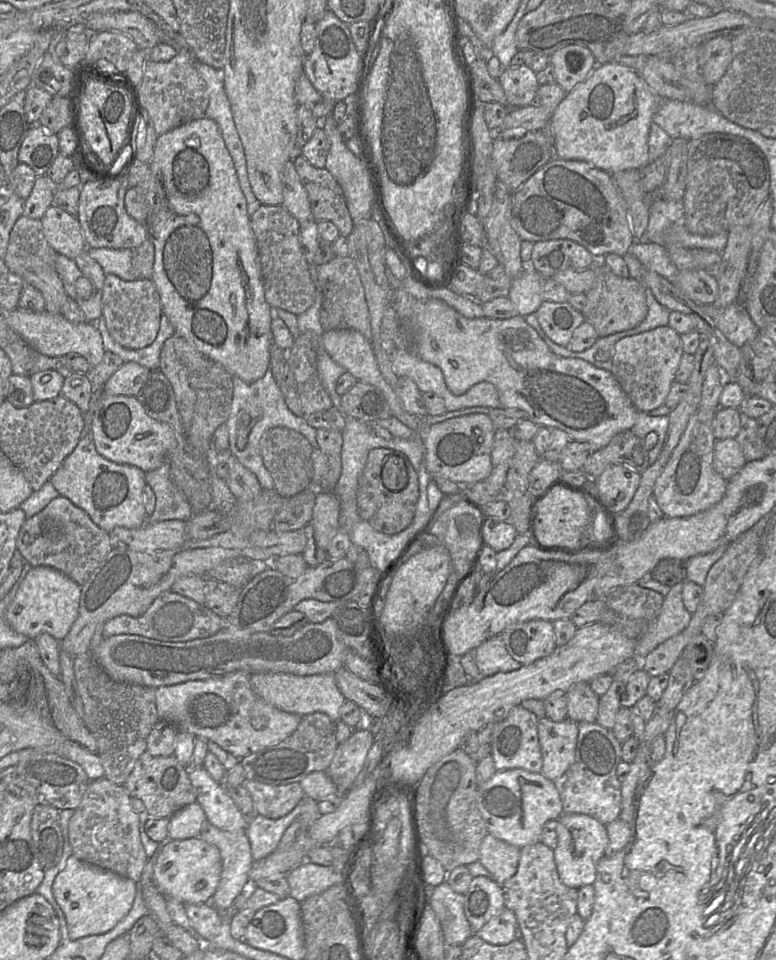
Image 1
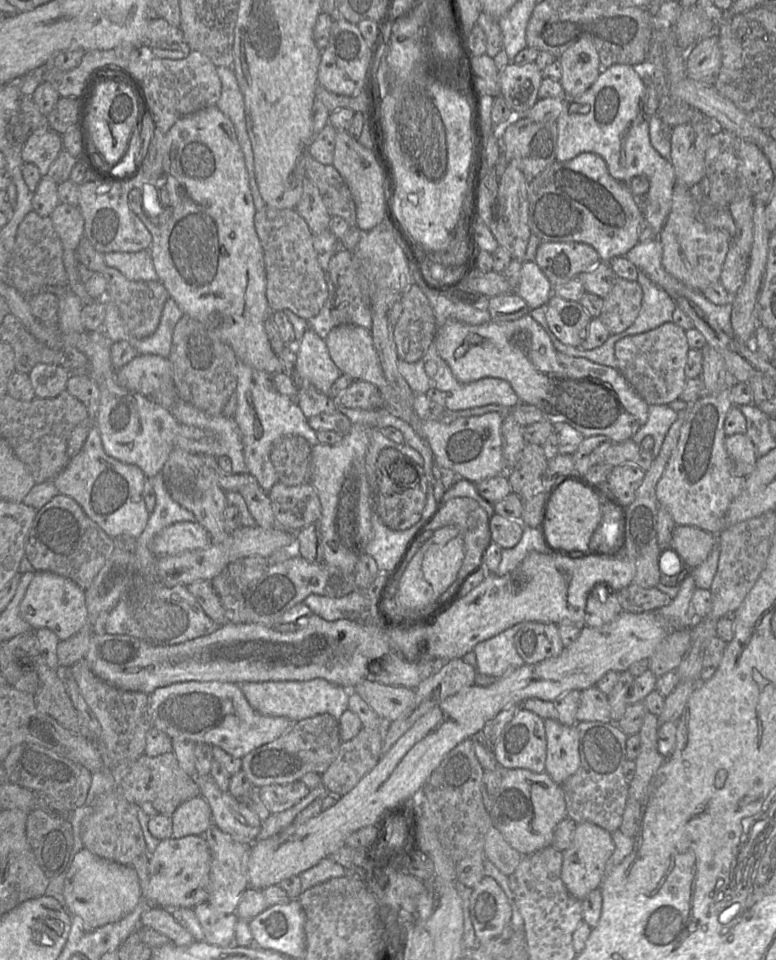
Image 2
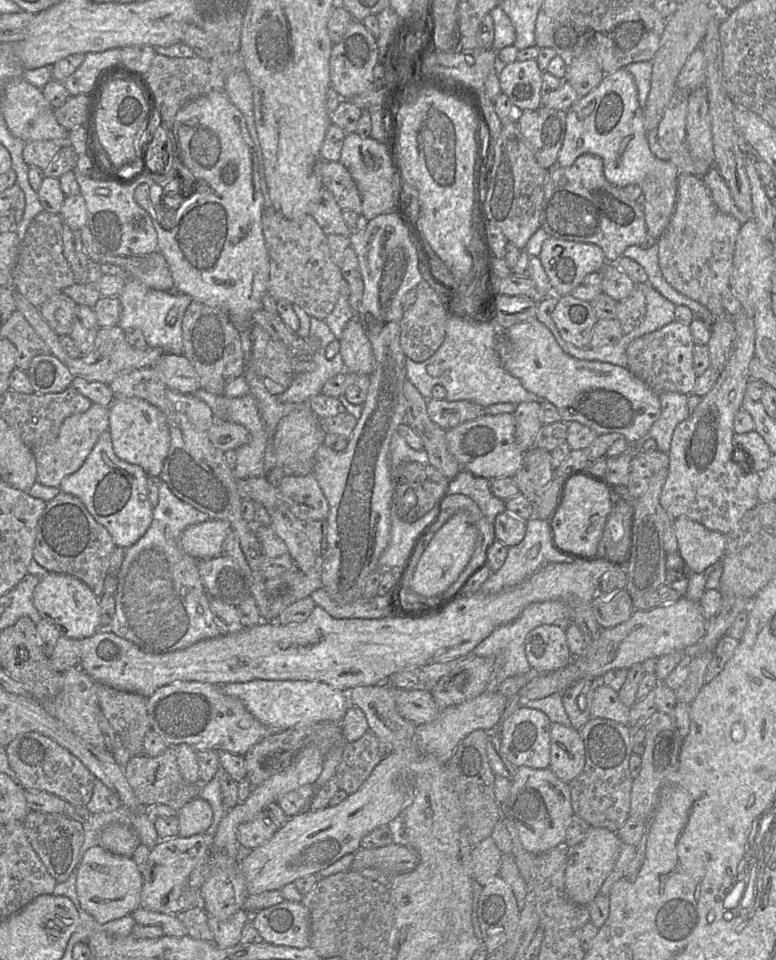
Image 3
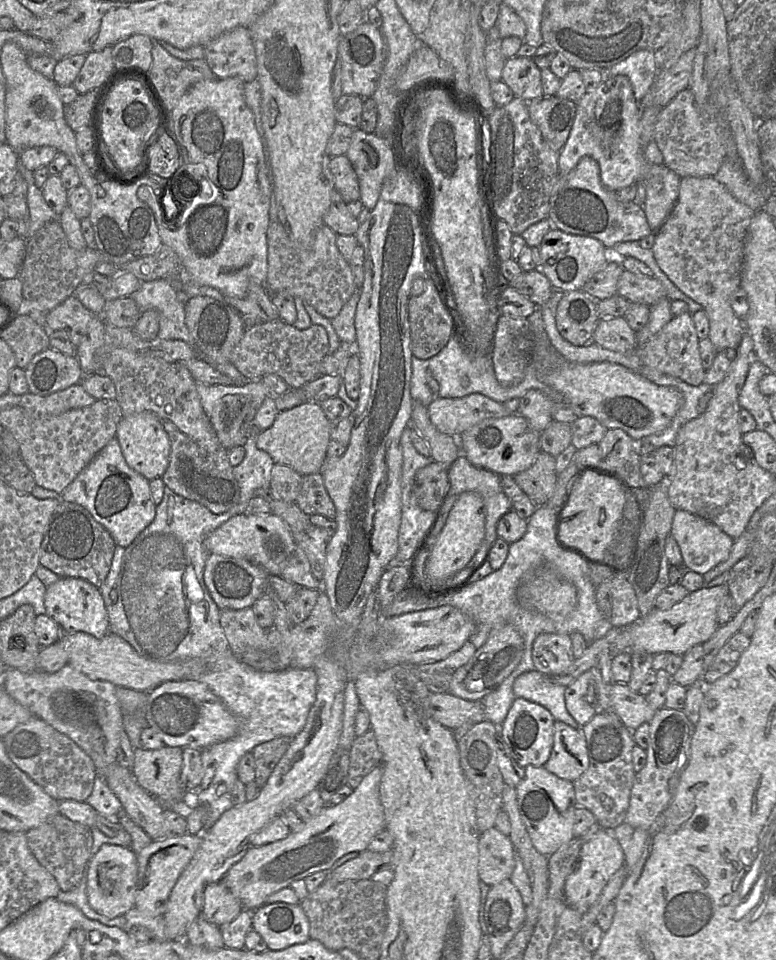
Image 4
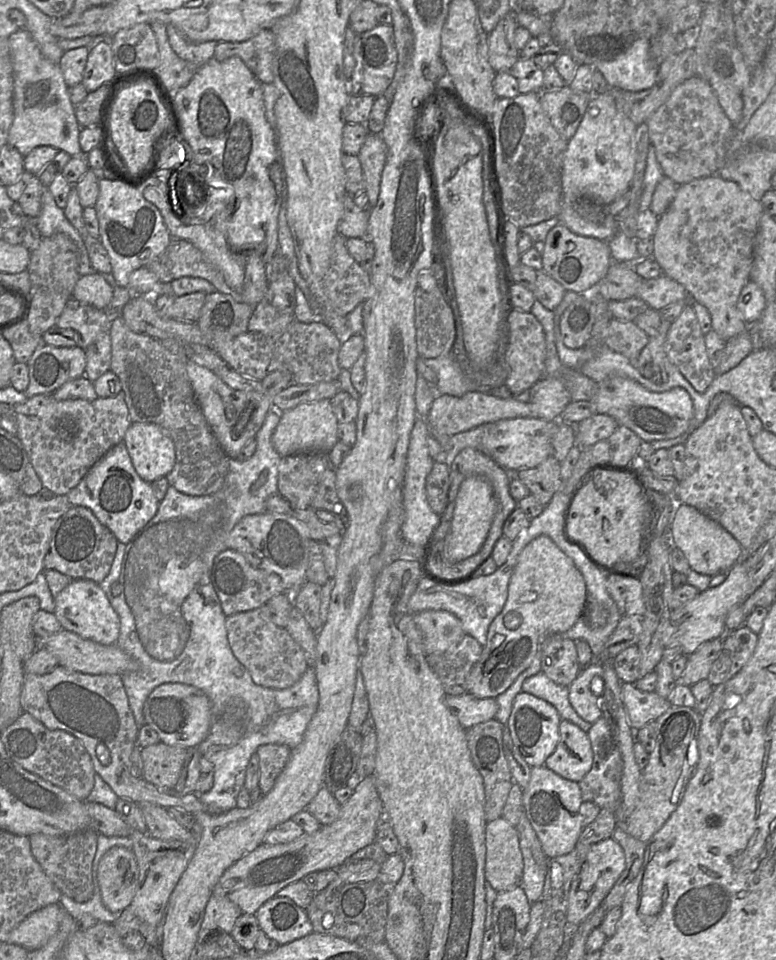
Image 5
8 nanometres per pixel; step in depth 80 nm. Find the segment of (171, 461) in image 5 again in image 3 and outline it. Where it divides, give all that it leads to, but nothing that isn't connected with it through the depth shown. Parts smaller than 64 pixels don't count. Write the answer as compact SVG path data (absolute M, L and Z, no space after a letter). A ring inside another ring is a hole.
M138 397L114 399L109 409L108 432L116 456L127 463L139 466L147 476L159 477L171 441L166 416L157 407Z

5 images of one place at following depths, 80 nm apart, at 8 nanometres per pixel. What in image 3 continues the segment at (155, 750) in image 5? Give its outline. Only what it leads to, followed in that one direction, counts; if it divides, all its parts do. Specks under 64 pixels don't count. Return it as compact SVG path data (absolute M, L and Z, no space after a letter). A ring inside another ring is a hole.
M168 747L157 757L149 757L142 752L132 757L123 770L127 782L142 805L163 804L178 811L187 802L197 797L203 786L200 783L187 783L183 779L175 747Z

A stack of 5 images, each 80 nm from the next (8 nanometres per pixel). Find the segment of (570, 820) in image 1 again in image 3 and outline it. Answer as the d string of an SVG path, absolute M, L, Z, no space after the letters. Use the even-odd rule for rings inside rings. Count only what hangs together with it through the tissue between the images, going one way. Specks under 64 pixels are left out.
M591 826L583 840L567 848L567 865L564 873L565 889L568 898L581 905L588 905L600 892L600 888L614 869L620 853L621 841L616 833Z

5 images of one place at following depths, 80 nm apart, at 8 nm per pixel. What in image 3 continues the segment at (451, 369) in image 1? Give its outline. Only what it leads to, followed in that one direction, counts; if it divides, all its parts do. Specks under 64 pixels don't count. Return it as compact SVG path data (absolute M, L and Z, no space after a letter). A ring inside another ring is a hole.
M537 318L527 319L497 333L496 352L502 367L518 378L523 387L541 401L553 404L563 422L579 422L598 435L618 433L631 444L645 435L661 412L659 396L627 367L599 361L580 360L567 354L556 342L551 331Z

